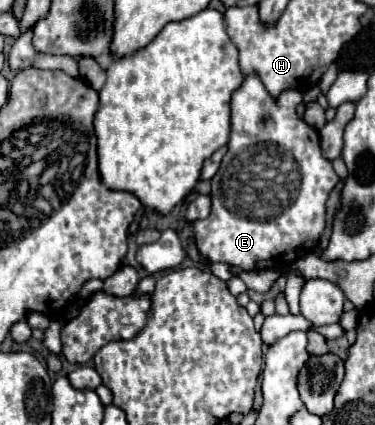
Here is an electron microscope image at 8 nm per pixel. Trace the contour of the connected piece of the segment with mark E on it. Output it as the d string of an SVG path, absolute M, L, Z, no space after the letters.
M256 74L248 76L242 82L242 86L232 94L232 132L230 132L228 152L224 154L216 176L210 180L212 182L212 192L210 192L212 212L210 212L208 218L194 222L194 238L196 238L196 246L198 246L200 254L206 256L210 262L226 262L226 264L238 266L242 270L264 270L264 268L284 270L292 260L302 258L304 254L310 254L319 244L322 232L324 232L324 226L326 226L326 200L328 200L328 194L338 184L338 176L336 176L332 164L320 152L320 136L318 136L318 132L312 126L308 126L296 112L296 108L302 102L302 94L298 90L286 90L278 100L274 100L274 98L268 98L268 92L264 90L264 86L258 80L260 78L256 78Z

